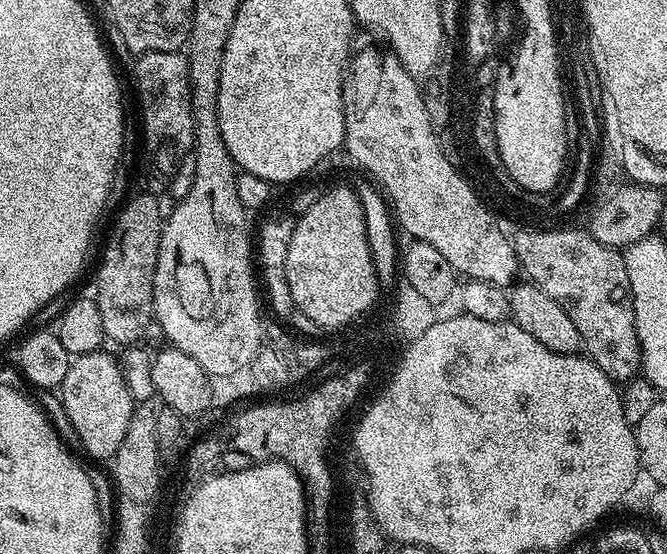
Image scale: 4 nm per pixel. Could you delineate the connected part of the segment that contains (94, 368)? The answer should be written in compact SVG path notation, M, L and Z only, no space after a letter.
M107 350L75 357L70 370L66 370L66 378L62 378L58 395L66 410L66 418L70 418L70 426L74 426L74 434L78 434L79 447L85 448L96 460L111 461L112 457L116 455L118 446L122 446L122 438L126 435L126 426L130 426L134 407L132 394L127 388L126 378L123 376L119 359L115 355L111 356Z

